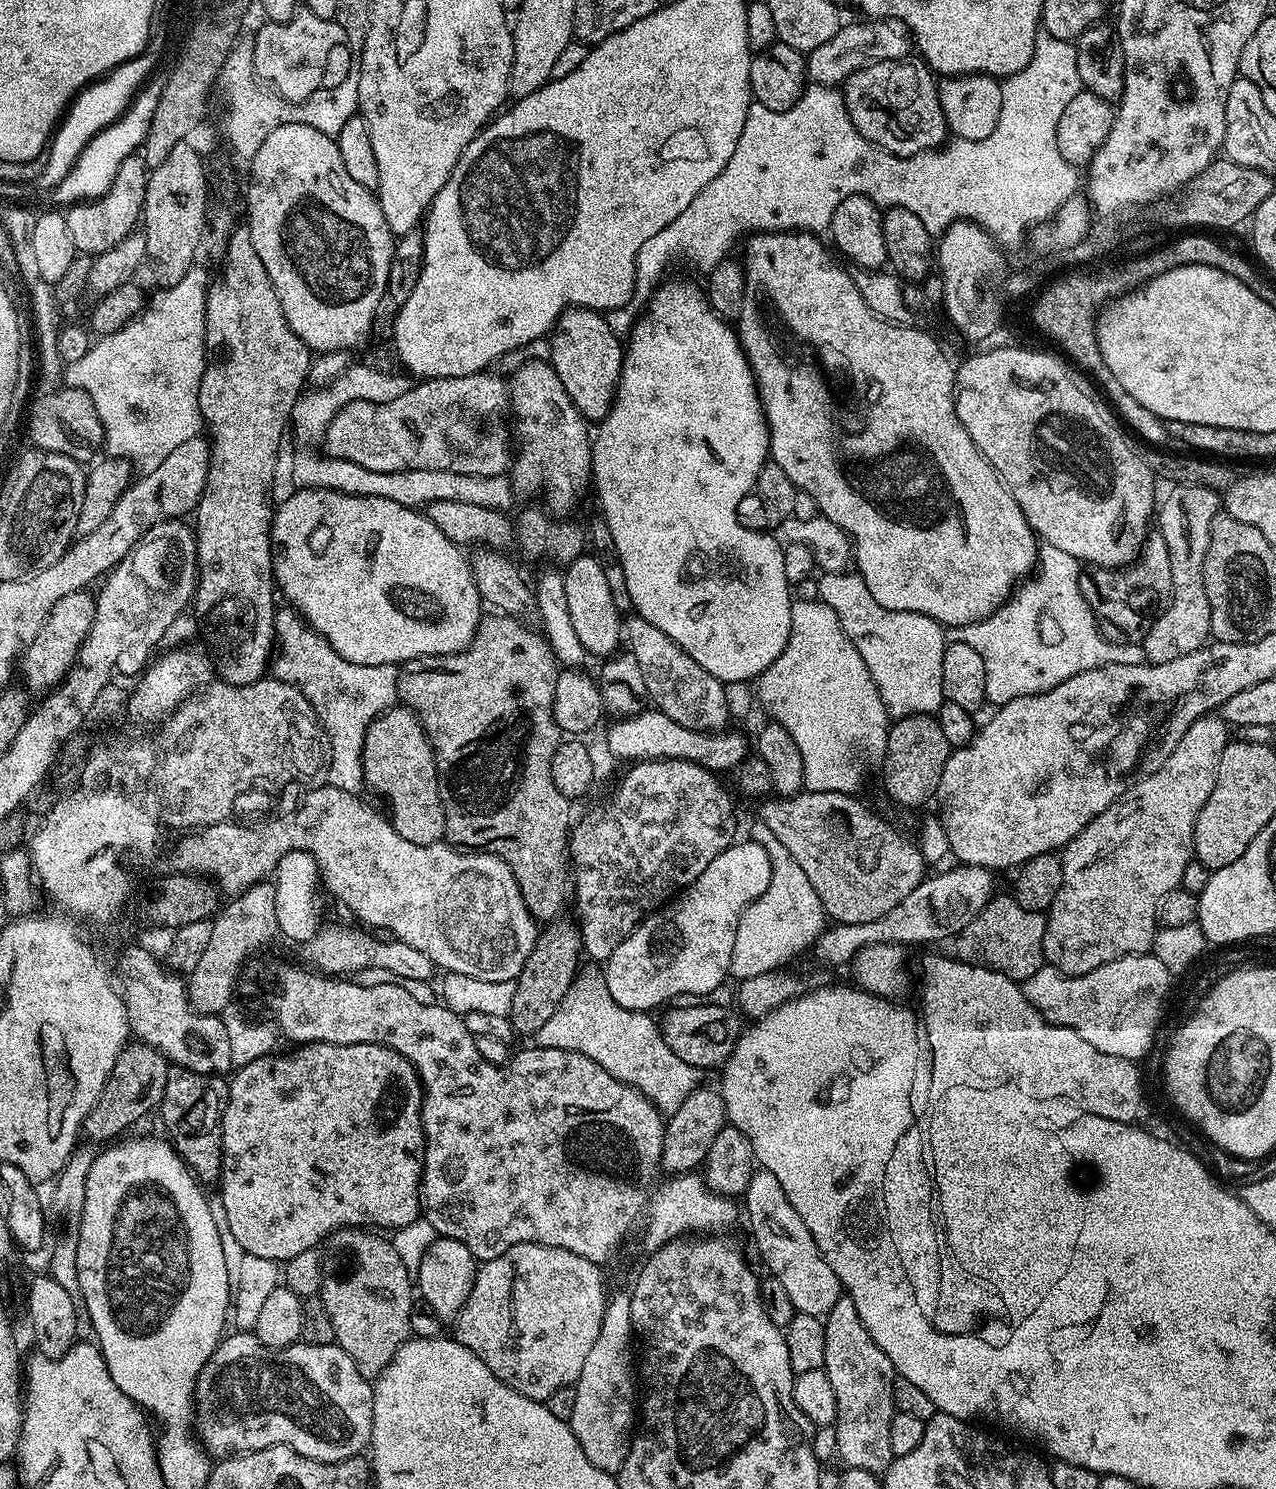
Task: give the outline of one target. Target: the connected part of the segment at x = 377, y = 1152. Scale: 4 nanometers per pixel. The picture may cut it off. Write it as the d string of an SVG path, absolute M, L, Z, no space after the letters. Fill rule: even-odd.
M301 1044L291 1050L293 1052L285 1056L260 1056L248 1065L237 1067L228 1080L228 1101L224 1104L224 1116L220 1119L224 1153L218 1181L218 1202L226 1210L230 1231L234 1233L234 1238L238 1238L245 1253L286 1262L294 1258L294 1254L302 1254L302 1250L316 1248L324 1235L325 1239L343 1226L365 1224L380 1230L397 1230L421 1219L420 1176L424 1172L424 1123L420 1117L420 1107L424 1101L424 1089L412 1063L384 1044Z

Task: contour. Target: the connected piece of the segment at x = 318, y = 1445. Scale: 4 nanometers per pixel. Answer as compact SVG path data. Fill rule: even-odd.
M236 1330L233 1333L233 1336L228 1334L221 1339L220 1345L214 1350L214 1354L208 1359L206 1366L200 1372L198 1381L198 1434L202 1439L203 1447L213 1457L227 1458L241 1452L253 1452L254 1450L269 1448L275 1444L285 1444L294 1449L298 1454L302 1454L311 1460L338 1462L351 1456L361 1455L371 1445L372 1423L374 1422L373 1385L358 1370L358 1366L350 1358L350 1354L346 1354L340 1349L339 1344L314 1346L313 1344L297 1342L291 1344L289 1348L267 1348L251 1331Z

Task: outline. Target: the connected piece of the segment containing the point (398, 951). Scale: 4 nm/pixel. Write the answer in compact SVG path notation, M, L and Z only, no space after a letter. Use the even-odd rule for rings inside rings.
M338 926L321 927L314 933L314 937L301 947L302 954L308 958L319 971L325 975L342 976L356 974L364 968L388 969L396 978L431 981L436 967L428 955L420 950L402 943L400 940L392 940L388 944L372 938L367 931L354 932L350 928ZM365 932L365 933L364 933Z

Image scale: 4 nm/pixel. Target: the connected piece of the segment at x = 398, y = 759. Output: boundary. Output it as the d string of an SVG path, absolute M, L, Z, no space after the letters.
M393 706L373 720L362 746L362 766L364 776L370 776L370 782L376 782L398 798L394 800L394 806L386 806L386 816L391 820L393 830L402 834L406 842L430 846L444 840L446 814L438 786L436 754L422 722L411 708Z

